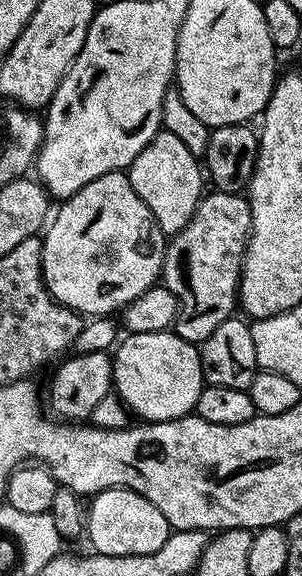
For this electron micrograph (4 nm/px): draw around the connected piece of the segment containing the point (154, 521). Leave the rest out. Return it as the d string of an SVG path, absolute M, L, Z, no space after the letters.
M106 489L94 494L90 501L85 513L85 537L91 540L90 548L101 555L149 555L173 532L165 515L137 491Z

